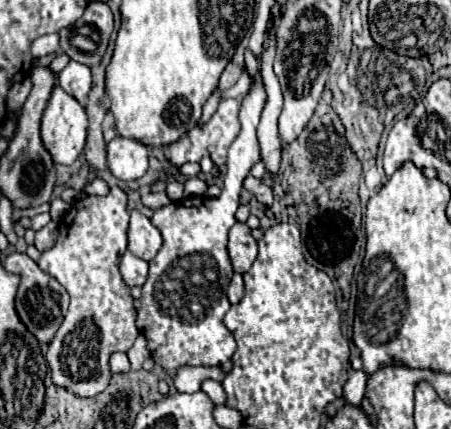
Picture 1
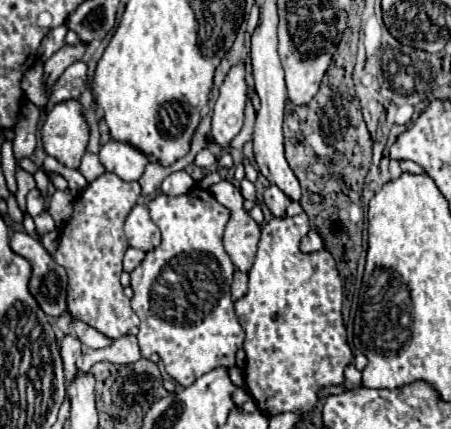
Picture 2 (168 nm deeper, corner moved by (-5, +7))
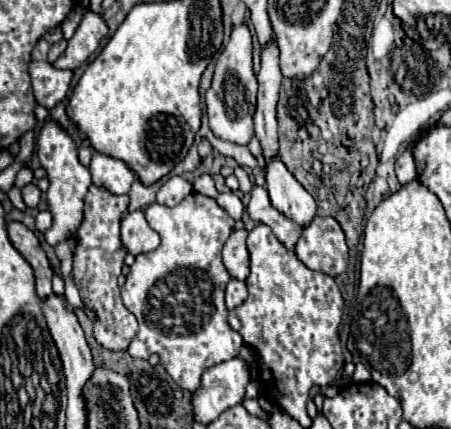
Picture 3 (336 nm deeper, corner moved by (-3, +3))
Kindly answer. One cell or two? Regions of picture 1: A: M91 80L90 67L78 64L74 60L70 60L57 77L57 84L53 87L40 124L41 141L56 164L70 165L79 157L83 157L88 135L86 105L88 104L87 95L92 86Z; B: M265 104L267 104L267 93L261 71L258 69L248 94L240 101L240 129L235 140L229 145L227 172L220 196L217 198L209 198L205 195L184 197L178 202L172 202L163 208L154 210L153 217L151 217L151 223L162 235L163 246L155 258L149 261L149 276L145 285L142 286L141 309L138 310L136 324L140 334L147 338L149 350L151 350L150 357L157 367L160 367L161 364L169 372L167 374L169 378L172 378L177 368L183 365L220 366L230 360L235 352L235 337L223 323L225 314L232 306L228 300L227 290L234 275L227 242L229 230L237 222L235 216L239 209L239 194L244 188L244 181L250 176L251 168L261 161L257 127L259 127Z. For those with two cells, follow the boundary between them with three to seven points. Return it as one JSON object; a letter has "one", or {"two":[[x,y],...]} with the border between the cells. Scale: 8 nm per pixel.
{"A":{"two":[[57,85],[60,85],[85,107]]},"B":"one"}

